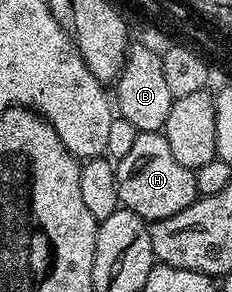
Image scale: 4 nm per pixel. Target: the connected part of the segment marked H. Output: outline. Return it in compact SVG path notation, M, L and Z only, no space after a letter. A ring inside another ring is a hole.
M139 132L136 142L129 148L128 154L124 154L124 158L120 158L116 162L114 173L116 174L119 205L132 210L147 222L172 218L176 214L180 214L180 210L192 206L192 202L199 197L194 172L180 166L180 162L176 162L176 158L172 158L172 150L162 132Z

